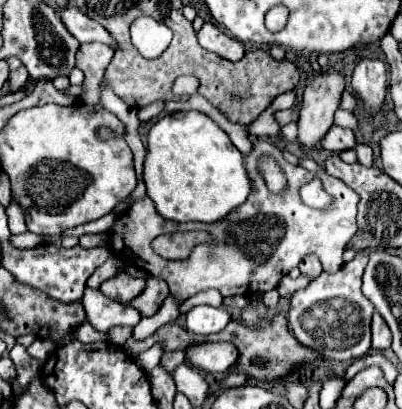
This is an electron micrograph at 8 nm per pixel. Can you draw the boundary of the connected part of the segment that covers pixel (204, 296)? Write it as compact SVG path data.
M201 291L193 297L189 297L187 301L181 303L181 317L185 317L193 307L197 305L211 305L211 307L221 307L223 305L223 297L219 291Z

